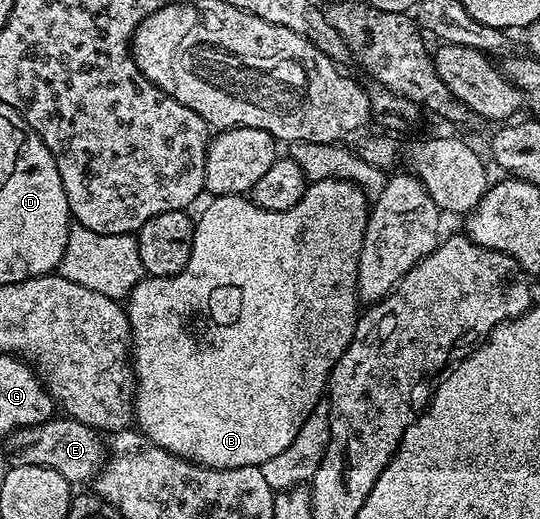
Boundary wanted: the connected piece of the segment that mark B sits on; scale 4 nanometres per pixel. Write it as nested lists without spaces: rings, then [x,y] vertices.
[[[338,179],[313,181],[305,189],[302,199],[290,211],[266,211],[244,195],[212,197],[209,205],[195,218],[194,243],[190,259],[180,273],[172,277],[149,277],[132,286],[126,298],[128,328],[131,340],[136,340],[134,357],[134,421],[139,432],[158,447],[170,451],[175,457],[184,457],[194,465],[211,469],[234,467],[263,467],[267,461],[280,455],[294,443],[294,435],[325,396],[328,376],[338,359],[350,347],[358,320],[358,259],[362,255],[364,232],[368,222],[370,197],[356,184]]]

